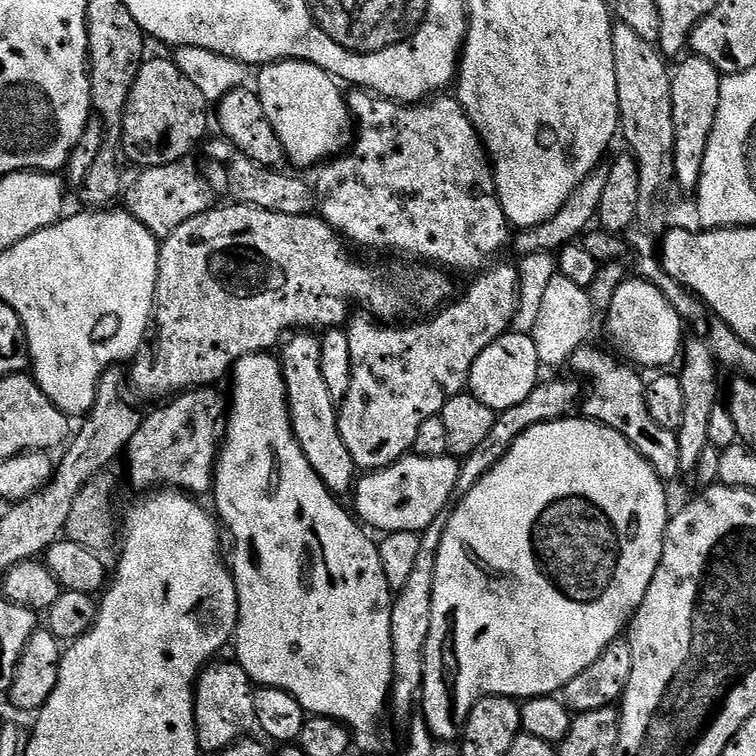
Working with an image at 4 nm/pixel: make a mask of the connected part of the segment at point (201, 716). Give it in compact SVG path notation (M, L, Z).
M213 662L203 669L196 682L196 740L200 744L201 753L216 752L223 754L234 742L245 739L251 728L257 727L254 714L254 685L252 680L235 662L219 664Z

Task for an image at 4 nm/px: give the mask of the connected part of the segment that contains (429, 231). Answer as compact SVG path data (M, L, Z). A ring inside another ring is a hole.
M368 90L349 91L346 99L351 119L354 121L354 139L347 151L315 169L314 191L318 201L320 219L329 224L339 236L343 236L349 245L355 246L357 244L358 247L369 248L372 252L401 252L404 256L416 256L412 258L420 262L427 262L432 266L439 266L444 270L461 268L464 272L472 272L475 268L482 267L491 256L498 255L504 247L509 247L510 225L506 214L502 210L502 202L496 193L496 178L492 170L490 157L484 149L480 135L477 134L476 128L464 113L464 108L455 95L436 94L419 104L411 106L397 104L394 100L387 100L384 96L375 95Z

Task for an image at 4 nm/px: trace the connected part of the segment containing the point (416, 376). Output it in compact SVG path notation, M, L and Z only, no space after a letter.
M500 264L497 268L482 273L465 290L460 301L457 299L439 309L431 318L425 319L428 320L425 324L392 328L396 326L377 322L368 314L356 314L349 319L346 331L350 338L352 377L346 398L338 404L338 430L342 434L342 442L346 442L361 473L380 472L412 452L414 437L418 435L422 422L426 422L426 418L439 416L450 398L461 395L467 389L468 375L478 354L482 354L482 350L486 350L490 342L494 342L512 328L519 293L519 271L513 265L511 268L508 264Z

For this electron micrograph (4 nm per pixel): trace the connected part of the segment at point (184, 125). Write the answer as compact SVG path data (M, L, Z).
M145 59L126 102L123 155L127 159L129 156L140 170L183 160L200 139L203 141L209 135L208 120L210 124L210 102L198 91L198 86L178 70L175 59Z

